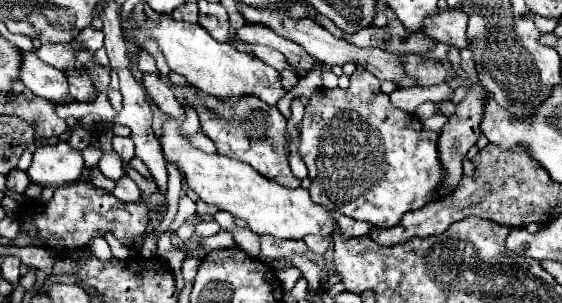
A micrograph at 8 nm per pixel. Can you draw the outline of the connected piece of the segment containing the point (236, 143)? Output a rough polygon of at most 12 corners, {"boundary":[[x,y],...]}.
{"boundary":[[177,85],[219,153],[295,189],[285,123],[255,95]]}

